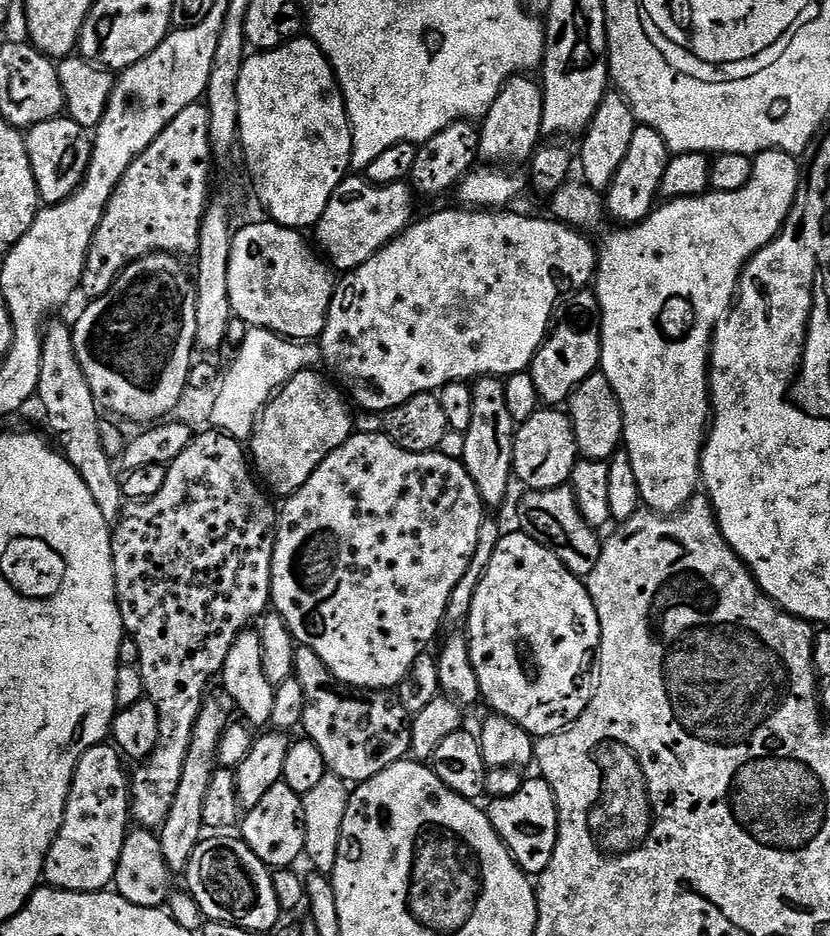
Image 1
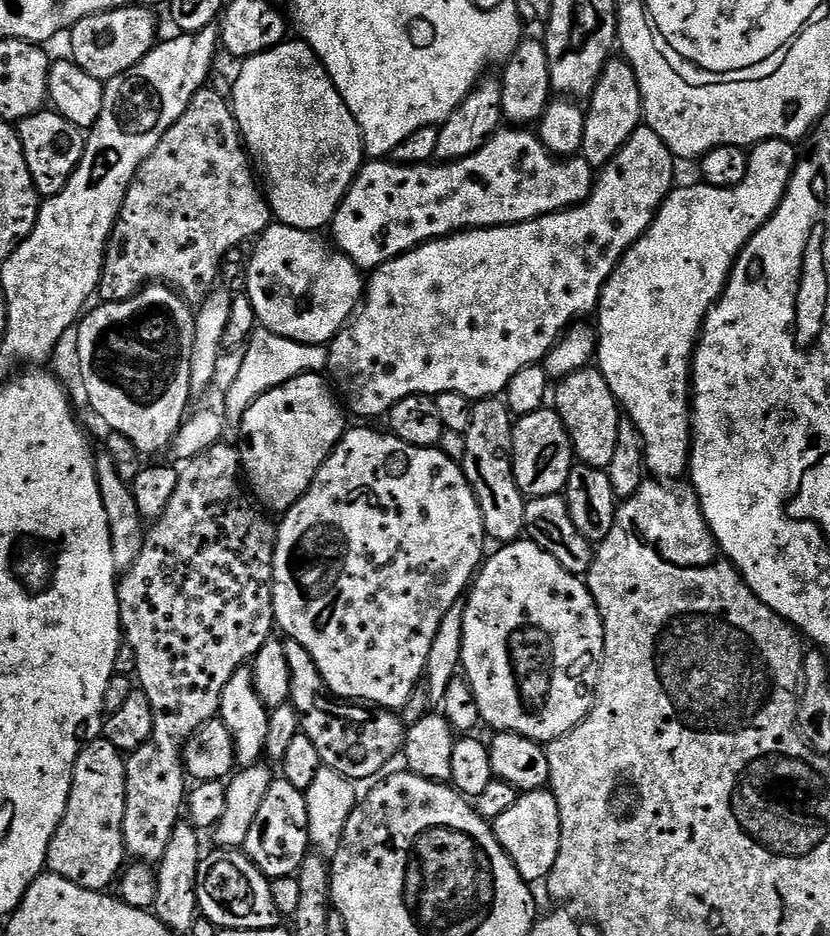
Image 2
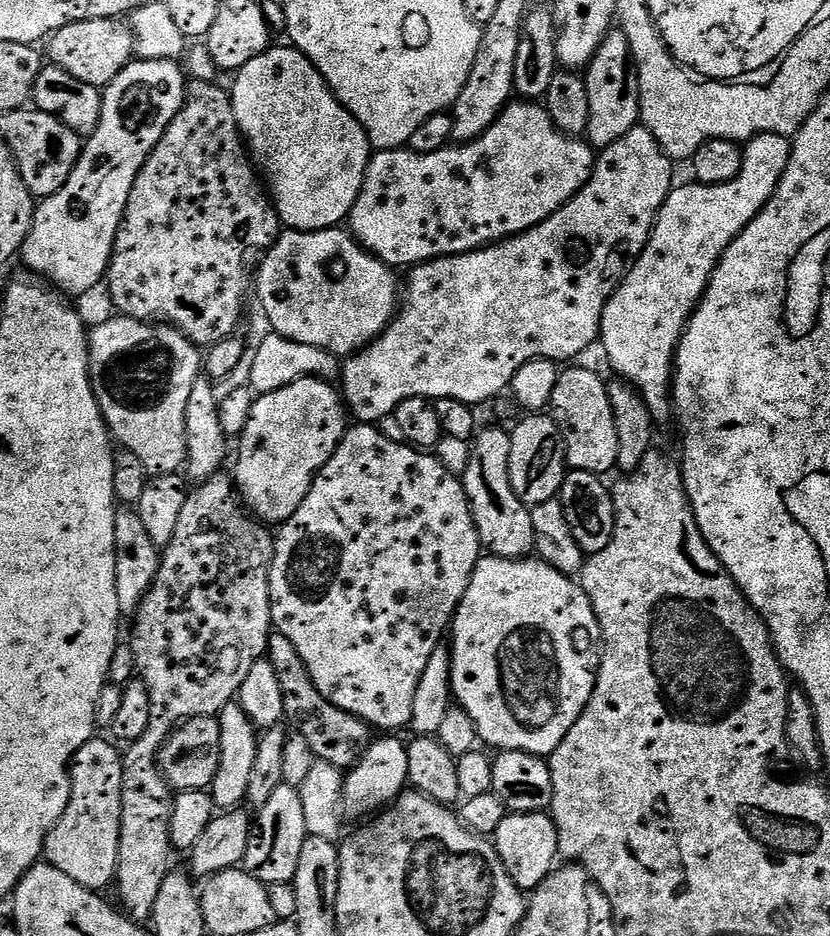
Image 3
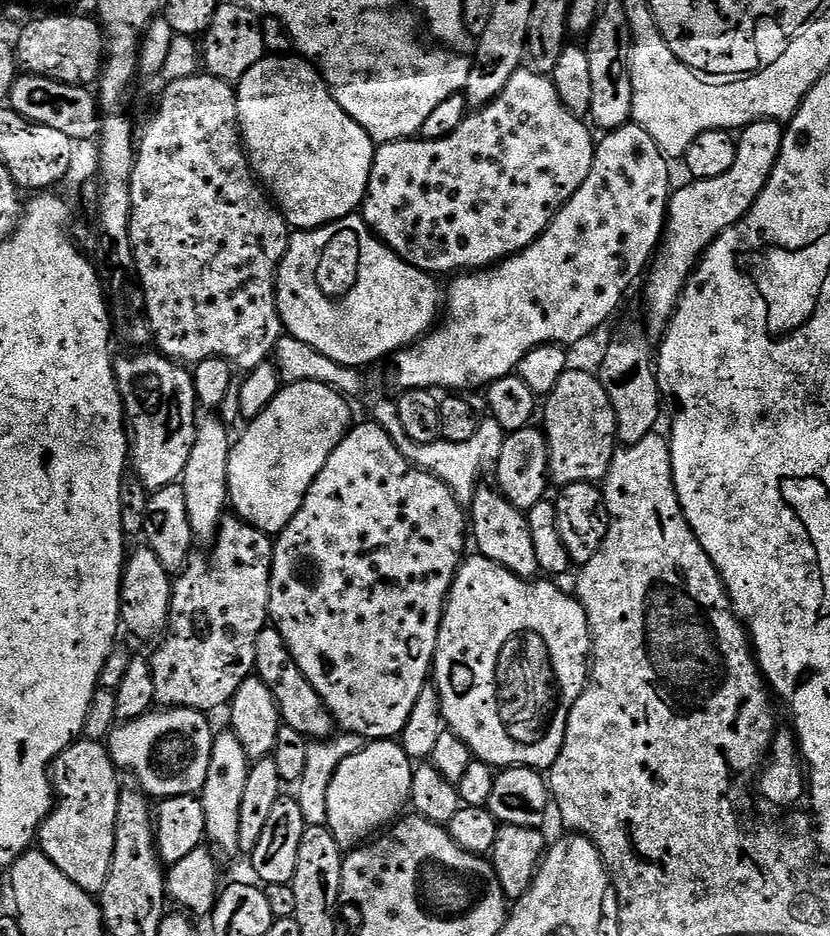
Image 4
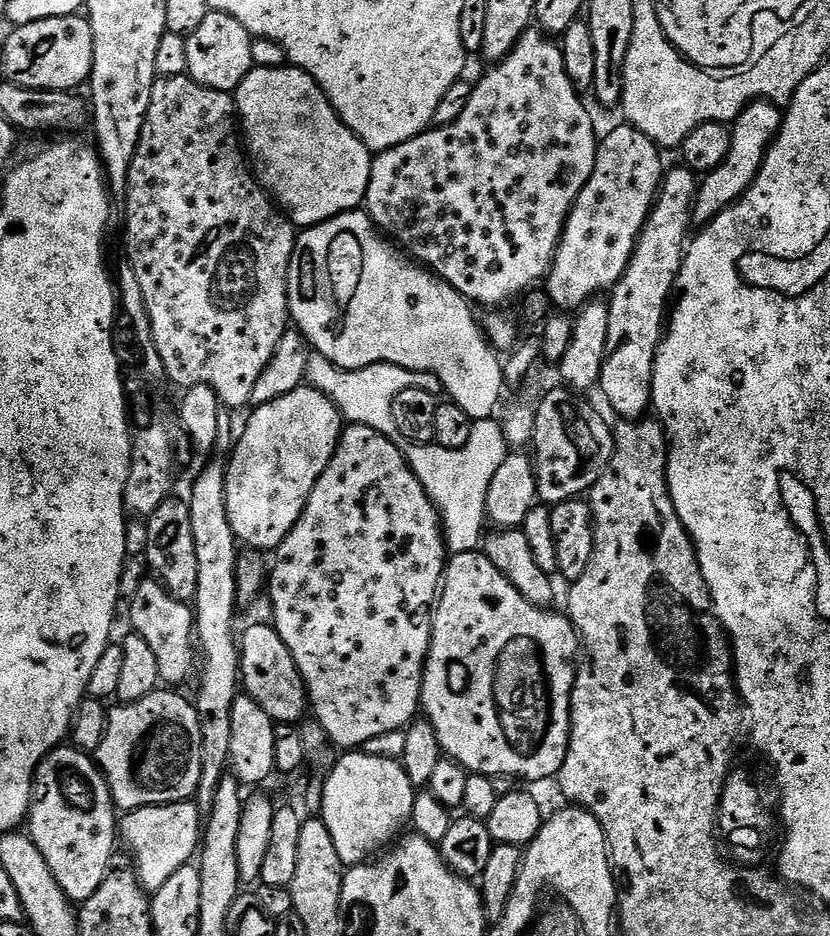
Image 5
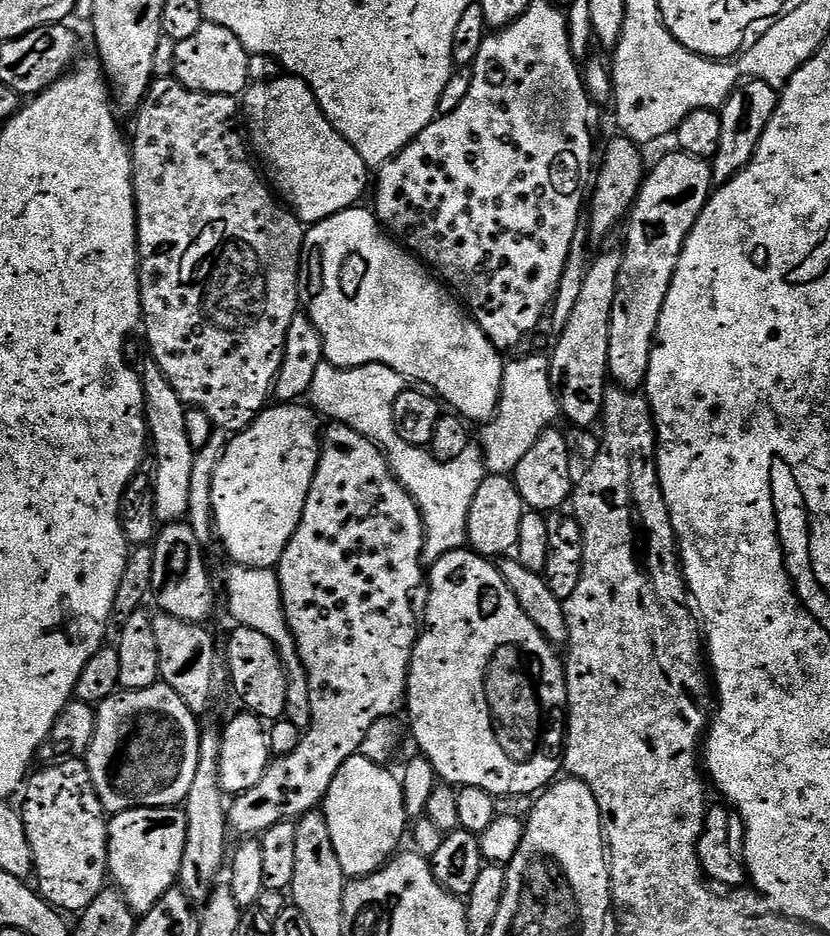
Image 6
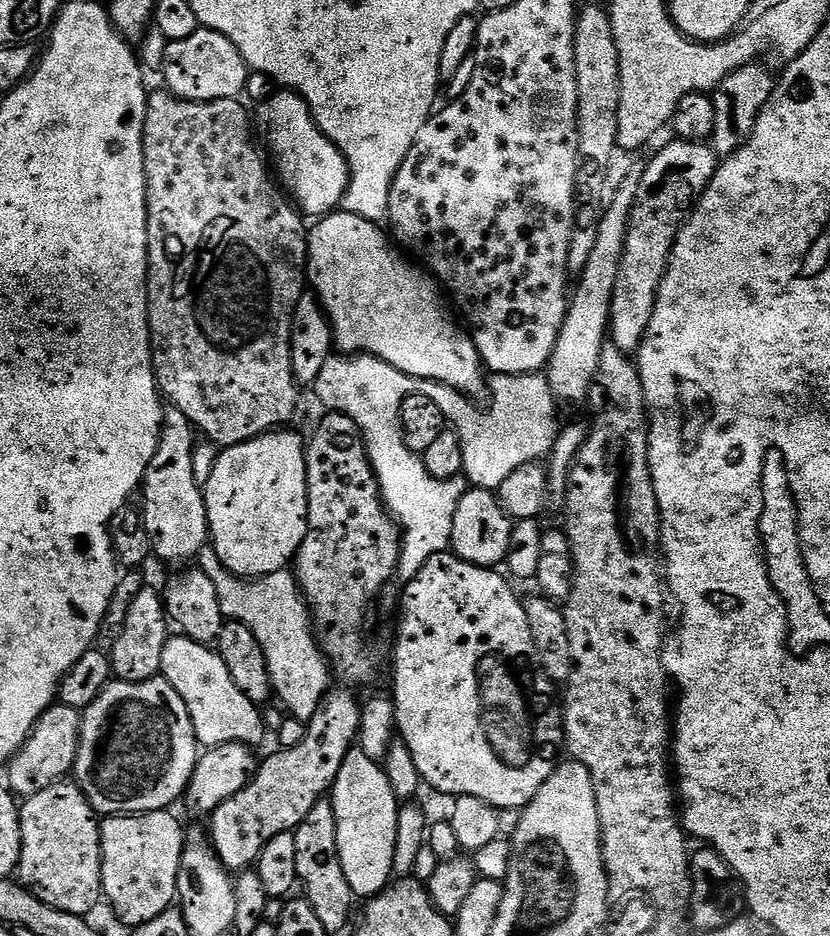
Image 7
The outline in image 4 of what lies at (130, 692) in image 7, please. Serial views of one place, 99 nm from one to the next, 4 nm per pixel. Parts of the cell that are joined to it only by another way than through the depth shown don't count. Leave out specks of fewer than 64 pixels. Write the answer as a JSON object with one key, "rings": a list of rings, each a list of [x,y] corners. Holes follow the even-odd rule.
{"rings":[[[165,708],[146,713],[142,718],[117,723],[106,741],[108,753],[112,755],[121,773],[132,771],[135,783],[149,798],[169,796],[196,796],[206,782],[206,770],[210,770],[210,750],[214,739],[214,728],[208,725],[209,717],[189,708]]]}

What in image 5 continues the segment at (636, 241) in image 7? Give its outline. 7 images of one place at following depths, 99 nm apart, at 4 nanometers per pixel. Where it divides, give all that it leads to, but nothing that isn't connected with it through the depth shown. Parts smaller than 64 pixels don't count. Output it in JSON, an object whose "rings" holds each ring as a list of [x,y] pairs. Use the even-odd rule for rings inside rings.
{"rings":[[[677,166],[677,168],[669,167],[665,171],[664,178],[660,181],[660,192],[652,204],[652,212],[646,218],[638,242],[634,246],[634,254],[626,266],[624,276],[616,283],[616,287],[611,289],[612,300],[607,301],[610,334],[606,334],[606,354],[600,371],[598,392],[608,399],[609,406],[624,422],[639,421],[647,417],[652,408],[652,371],[656,361],[656,350],[660,347],[662,333],[666,328],[668,295],[673,295],[676,277],[680,274],[680,263],[684,261],[686,241],[690,236],[688,222],[690,224],[694,218],[697,187],[697,173],[691,172],[689,168]]]}

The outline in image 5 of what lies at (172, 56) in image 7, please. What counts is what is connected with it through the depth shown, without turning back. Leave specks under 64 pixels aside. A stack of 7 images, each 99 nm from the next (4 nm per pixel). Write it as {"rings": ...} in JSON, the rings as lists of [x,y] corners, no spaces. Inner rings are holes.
{"rings":[[[209,11],[206,18],[183,41],[184,64],[186,75],[194,82],[206,86],[210,90],[222,90],[235,93],[236,87],[246,78],[246,74],[252,71],[252,41],[253,36],[238,22],[238,18],[230,18],[230,14]]]}

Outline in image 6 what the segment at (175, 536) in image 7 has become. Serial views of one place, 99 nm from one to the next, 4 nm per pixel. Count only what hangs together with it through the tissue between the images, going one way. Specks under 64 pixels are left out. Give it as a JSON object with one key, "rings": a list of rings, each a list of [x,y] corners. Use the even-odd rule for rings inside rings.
{"rings":[[[145,359],[144,365],[139,365],[140,385],[144,391],[144,420],[148,423],[148,435],[150,437],[150,448],[156,451],[156,476],[154,475],[154,506],[156,507],[156,519],[161,525],[174,524],[183,521],[188,514],[190,506],[190,478],[194,475],[194,458],[190,440],[186,434],[186,406],[178,398],[174,386],[162,374],[162,370],[156,365],[155,360]]]}

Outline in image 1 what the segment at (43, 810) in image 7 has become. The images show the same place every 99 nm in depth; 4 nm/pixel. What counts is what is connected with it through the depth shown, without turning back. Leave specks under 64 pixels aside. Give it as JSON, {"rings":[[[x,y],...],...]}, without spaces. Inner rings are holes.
{"rings":[[[108,742],[86,750],[86,754],[78,758],[64,821],[46,854],[42,880],[47,887],[61,888],[64,892],[103,892],[113,883],[124,840],[130,831],[130,778],[124,774],[123,763],[121,753]]]}

